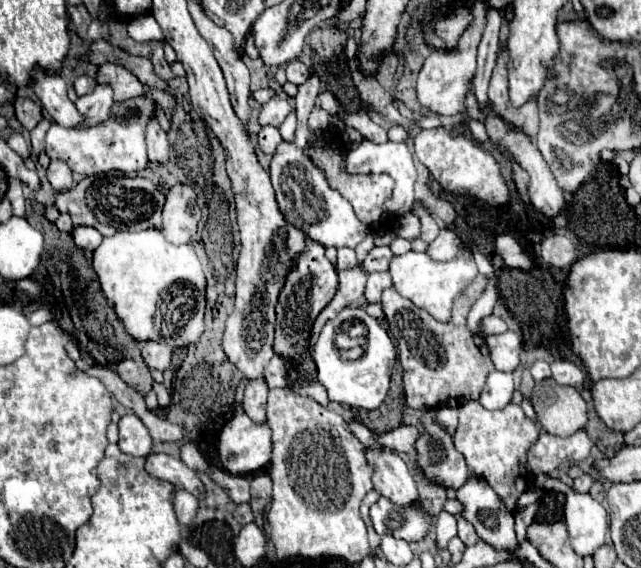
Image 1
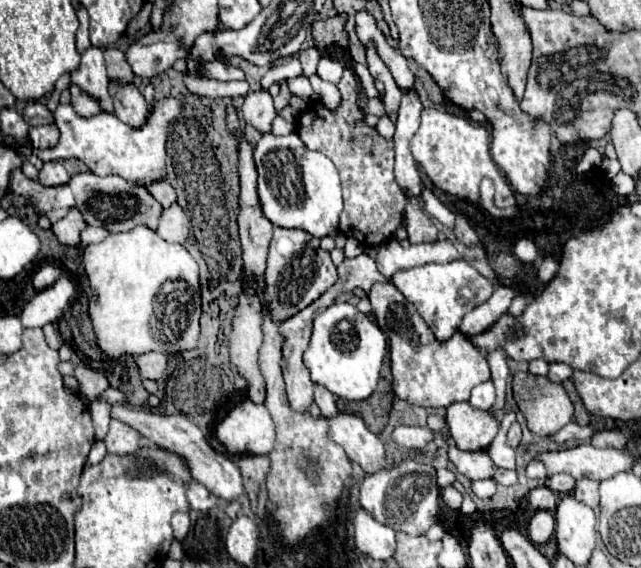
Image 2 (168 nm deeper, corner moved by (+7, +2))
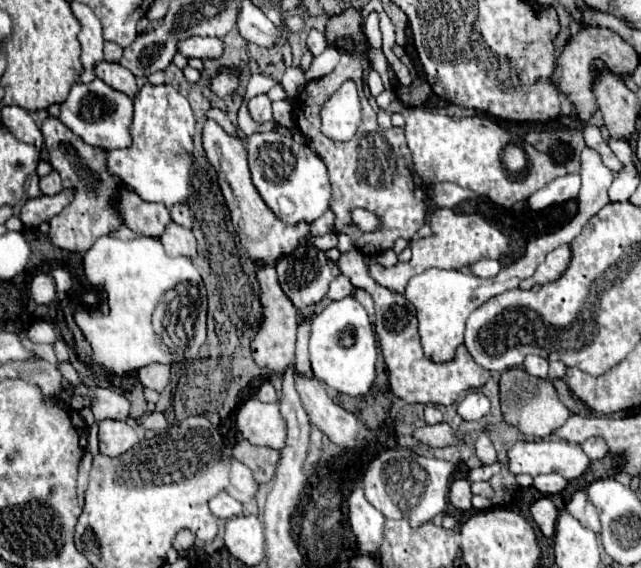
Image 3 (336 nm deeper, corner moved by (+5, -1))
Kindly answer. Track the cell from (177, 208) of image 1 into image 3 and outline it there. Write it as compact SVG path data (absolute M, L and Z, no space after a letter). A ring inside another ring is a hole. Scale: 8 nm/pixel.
M169 223L165 233L159 237L165 251L171 257L195 257L197 255L197 245L195 245L195 237L189 229L177 225L177 223Z

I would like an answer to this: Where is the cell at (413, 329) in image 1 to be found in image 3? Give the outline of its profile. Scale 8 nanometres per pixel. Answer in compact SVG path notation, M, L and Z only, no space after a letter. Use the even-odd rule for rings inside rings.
M353 249L353 251L341 253L341 257L337 259L337 267L345 277L349 277L349 281L355 287L361 287L367 293L371 293L371 297L375 301L375 331L379 337L379 347L381 347L385 365L387 365L389 389L393 395L401 397L407 403L453 405L467 391L481 389L487 383L489 371L485 371L481 365L477 365L473 361L473 357L469 355L465 345L461 345L457 349L455 359L449 363L433 363L423 355L423 349L419 343L419 333L417 333L415 307L403 295L389 291L371 279L371 275L367 273L367 267L363 263L361 251Z

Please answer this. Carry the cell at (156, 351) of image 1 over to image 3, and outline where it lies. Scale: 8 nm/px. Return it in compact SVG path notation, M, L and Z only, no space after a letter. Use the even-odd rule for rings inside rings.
M151 363L143 369L139 369L139 381L143 383L143 387L155 389L157 393L163 393L163 389L169 385L169 365L159 365L159 363Z

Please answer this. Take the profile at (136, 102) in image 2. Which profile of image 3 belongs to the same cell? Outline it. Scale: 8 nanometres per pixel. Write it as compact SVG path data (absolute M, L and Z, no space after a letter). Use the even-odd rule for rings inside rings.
M101 61L101 63L97 63L97 67L95 67L95 75L97 75L99 79L103 79L109 87L113 87L113 89L129 95L129 97L135 97L137 91L139 91L139 89L137 89L137 83L135 83L135 75L133 75L129 69L121 67L119 63Z

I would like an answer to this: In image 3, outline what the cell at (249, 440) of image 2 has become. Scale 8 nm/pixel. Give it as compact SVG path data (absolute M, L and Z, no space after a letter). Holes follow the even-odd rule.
M257 397L249 399L239 409L237 429L249 443L261 447L283 449L287 439L287 427L279 413L279 403L261 403Z

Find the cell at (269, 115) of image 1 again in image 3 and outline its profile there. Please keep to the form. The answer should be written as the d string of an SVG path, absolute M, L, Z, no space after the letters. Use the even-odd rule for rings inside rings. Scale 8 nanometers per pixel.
M257 95L249 101L249 113L257 123L265 123L271 121L271 101L267 95Z

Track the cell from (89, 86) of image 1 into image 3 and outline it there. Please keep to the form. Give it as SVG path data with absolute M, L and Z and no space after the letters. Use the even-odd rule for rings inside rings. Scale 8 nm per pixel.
M101 79L91 83L75 83L67 101L61 105L59 119L85 143L97 145L103 149L125 149L131 145L131 119L133 119L133 99L129 95L111 89Z

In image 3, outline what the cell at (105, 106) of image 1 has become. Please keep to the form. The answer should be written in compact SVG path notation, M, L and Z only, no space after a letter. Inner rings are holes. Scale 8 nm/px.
M69 1L71 5L71 11L73 15L77 17L79 25L81 25L81 33L79 33L79 43L83 47L83 55L81 55L81 61L83 61L83 75L79 77L79 83L89 83L95 79L95 73L93 73L93 67L103 61L103 31L101 31L101 23L99 19L95 17L95 13L79 3L79 1Z

